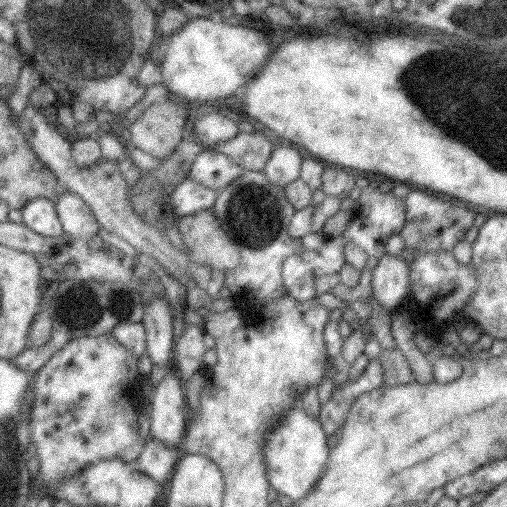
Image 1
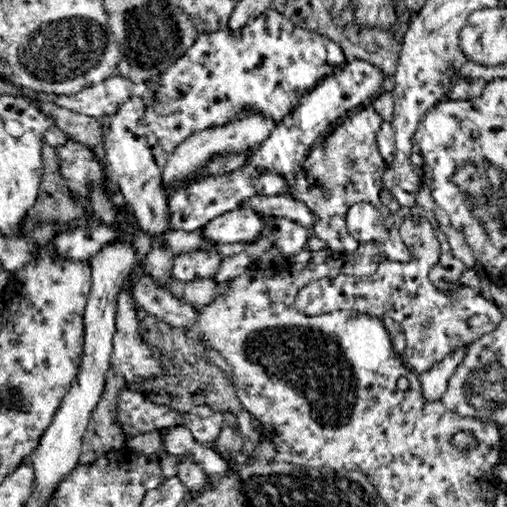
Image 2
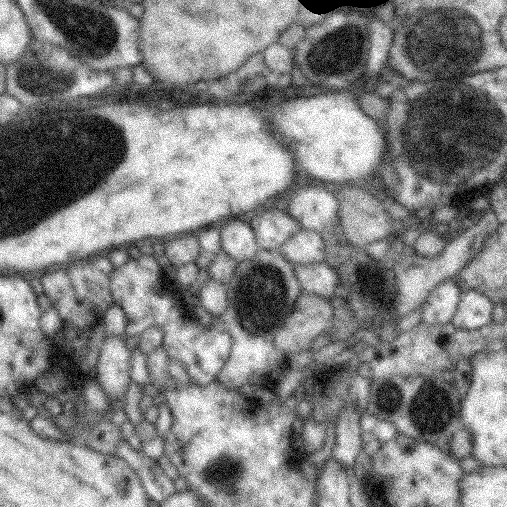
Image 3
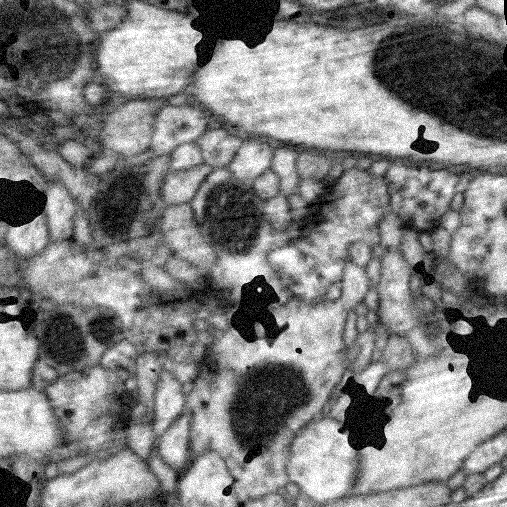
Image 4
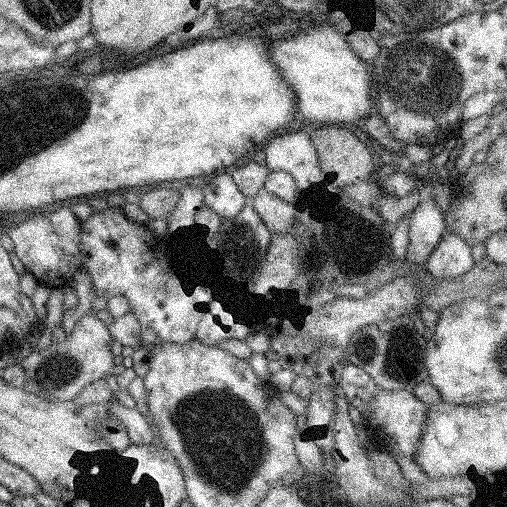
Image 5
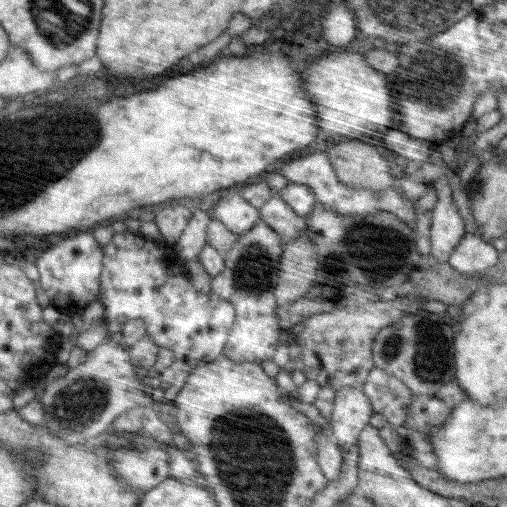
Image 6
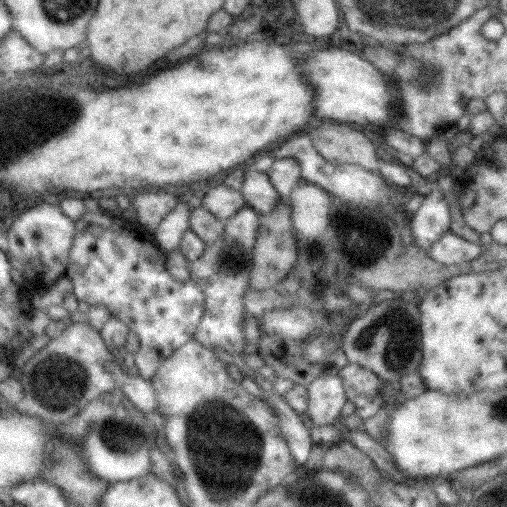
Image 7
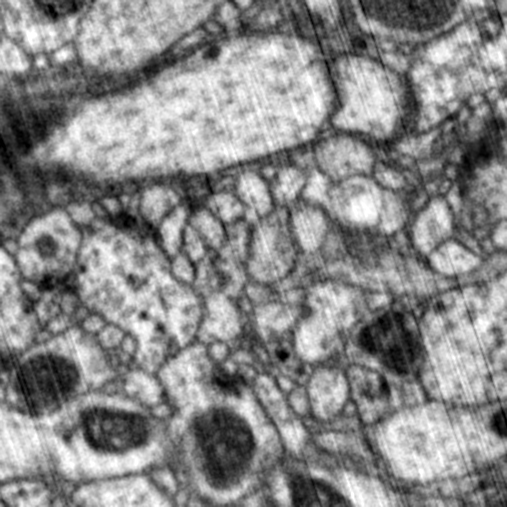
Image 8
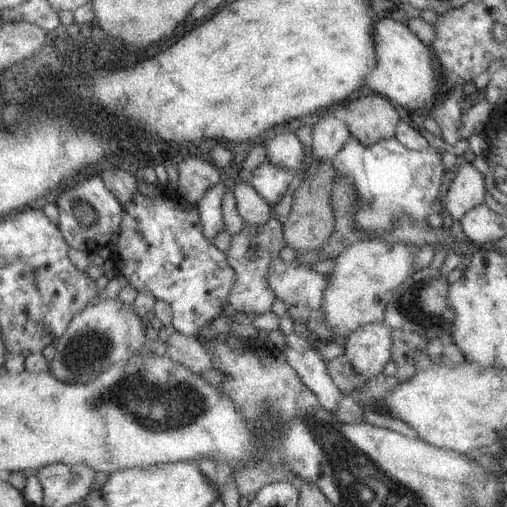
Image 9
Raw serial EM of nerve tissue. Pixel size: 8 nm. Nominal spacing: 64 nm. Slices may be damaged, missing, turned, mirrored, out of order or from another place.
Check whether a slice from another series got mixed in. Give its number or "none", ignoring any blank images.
2

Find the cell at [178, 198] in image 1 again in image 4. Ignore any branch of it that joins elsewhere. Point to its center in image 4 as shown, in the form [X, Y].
[182, 188]

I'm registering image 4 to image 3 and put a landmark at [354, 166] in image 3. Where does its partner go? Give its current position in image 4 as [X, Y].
[142, 80]

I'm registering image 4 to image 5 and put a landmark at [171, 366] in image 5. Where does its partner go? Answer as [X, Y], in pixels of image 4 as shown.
[319, 330]

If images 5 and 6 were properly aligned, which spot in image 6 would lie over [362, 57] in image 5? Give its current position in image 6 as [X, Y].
[370, 70]

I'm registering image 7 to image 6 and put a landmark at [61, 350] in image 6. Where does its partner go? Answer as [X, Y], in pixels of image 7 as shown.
[37, 325]

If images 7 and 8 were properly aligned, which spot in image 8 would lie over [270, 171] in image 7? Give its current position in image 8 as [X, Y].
[270, 181]

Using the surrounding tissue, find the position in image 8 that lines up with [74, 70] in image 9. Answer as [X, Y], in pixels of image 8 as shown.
[43, 114]

